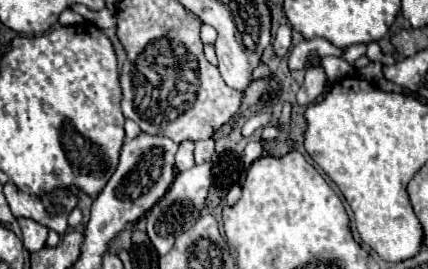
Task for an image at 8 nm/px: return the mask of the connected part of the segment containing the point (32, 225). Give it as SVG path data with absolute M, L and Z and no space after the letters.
M18 219L20 223L20 229L22 229L22 241L24 241L24 247L34 253L34 251L40 251L46 243L46 235L48 235L48 227L32 221L32 219Z

